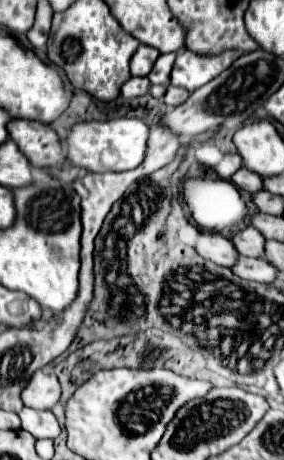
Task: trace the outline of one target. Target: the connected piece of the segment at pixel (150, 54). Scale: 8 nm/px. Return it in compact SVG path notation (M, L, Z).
M141 44L137 48L137 52L131 58L131 76L147 76L155 64L155 60L159 58L159 50Z

